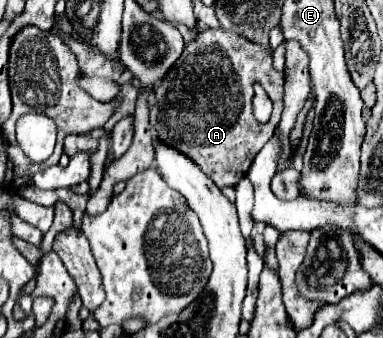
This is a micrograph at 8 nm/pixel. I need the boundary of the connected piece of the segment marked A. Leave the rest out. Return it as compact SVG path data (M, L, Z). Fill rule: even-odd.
M208 28L186 44L172 72L156 84L150 126L156 140L172 144L202 168L218 188L236 186L246 176L254 156L272 138L284 96L284 76L272 68L272 50L252 44L234 32ZM254 82L260 82L274 102L272 118L260 124L252 114Z

